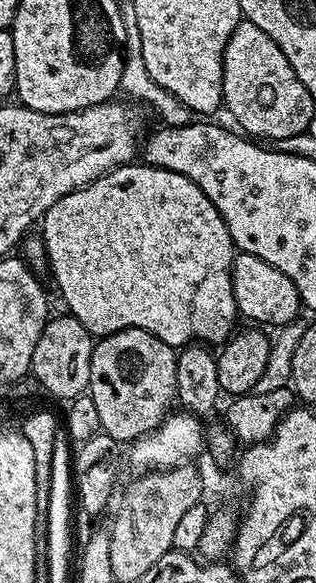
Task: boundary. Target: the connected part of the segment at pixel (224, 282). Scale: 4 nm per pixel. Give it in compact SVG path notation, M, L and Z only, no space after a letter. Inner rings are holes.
M145 164L118 166L103 174L95 182L81 186L79 190L68 192L60 200L56 200L56 204L52 204L52 208L48 208L48 212L42 215L41 226L40 239L45 246L48 270L54 273L54 282L58 285L58 290L62 293L67 308L70 309L67 311L73 318L80 320L80 324L84 324L84 328L91 336L105 336L128 328L140 328L144 332L152 332L152 336L164 340L164 344L181 348L194 343L225 343L235 329L234 318L237 319L239 313L232 292L231 278L236 247L220 212L216 212L212 200L208 200L208 196L204 196L204 192L200 192L200 188L192 184L188 176L180 176L180 172L160 170L156 166Z

